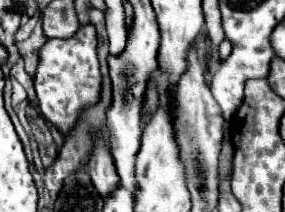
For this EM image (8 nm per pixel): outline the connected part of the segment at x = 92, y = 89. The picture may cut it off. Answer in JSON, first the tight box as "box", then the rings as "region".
{"box":[18,21,100,133],"region":[[[38,21],[34,33],[26,41],[20,41],[18,49],[26,63],[26,73],[30,77],[36,73],[34,87],[36,87],[38,103],[42,107],[44,117],[52,121],[62,133],[66,133],[68,129],[72,129],[80,109],[94,105],[100,97],[100,65],[96,57],[96,29],[92,25],[86,25],[86,27],[80,27],[70,39],[48,39],[46,41],[40,21]]]}

